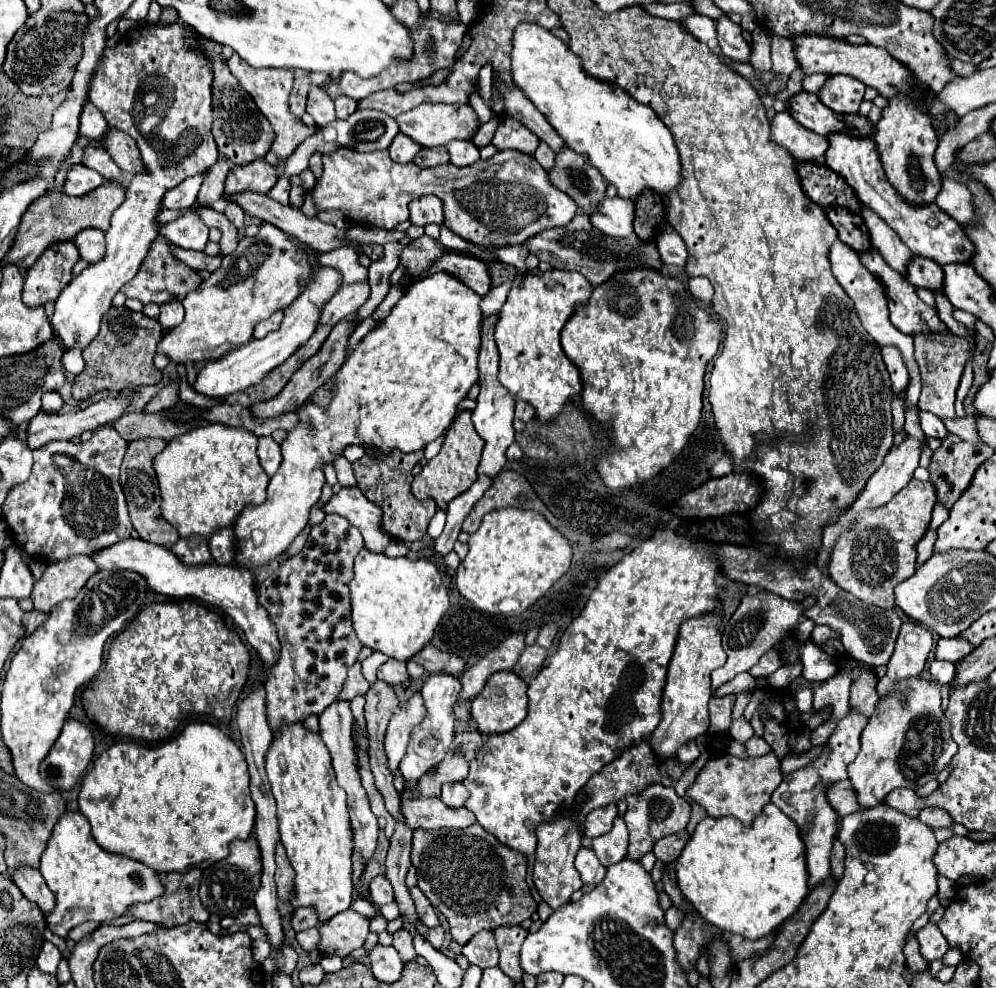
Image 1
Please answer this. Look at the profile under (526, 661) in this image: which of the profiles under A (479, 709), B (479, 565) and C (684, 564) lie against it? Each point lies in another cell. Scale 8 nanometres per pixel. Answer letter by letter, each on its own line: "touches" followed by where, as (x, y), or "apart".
A: touches (519, 676)
B: apart
C: touches (541, 667)

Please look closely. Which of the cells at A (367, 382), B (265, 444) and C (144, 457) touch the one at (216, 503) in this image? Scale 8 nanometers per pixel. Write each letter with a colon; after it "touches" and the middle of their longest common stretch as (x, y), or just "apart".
A: touches (254, 503)
B: touches (259, 460)
C: touches (159, 492)

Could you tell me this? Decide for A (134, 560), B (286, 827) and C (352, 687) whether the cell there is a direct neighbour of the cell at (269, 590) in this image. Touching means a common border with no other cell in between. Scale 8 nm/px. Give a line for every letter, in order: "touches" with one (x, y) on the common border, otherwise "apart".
A: touches (273, 623)
B: touches (286, 723)
C: touches (345, 679)

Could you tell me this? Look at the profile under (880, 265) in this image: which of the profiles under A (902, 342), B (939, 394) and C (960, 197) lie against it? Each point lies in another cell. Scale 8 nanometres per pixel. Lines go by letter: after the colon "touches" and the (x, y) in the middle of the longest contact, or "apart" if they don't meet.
A: touches (885, 295)
B: touches (929, 331)
C: apart

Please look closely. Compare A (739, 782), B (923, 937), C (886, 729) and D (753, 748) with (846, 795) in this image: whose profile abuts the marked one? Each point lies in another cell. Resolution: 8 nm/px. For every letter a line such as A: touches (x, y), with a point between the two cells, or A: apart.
A: apart
B: apart
C: touches (855, 793)
D: apart

